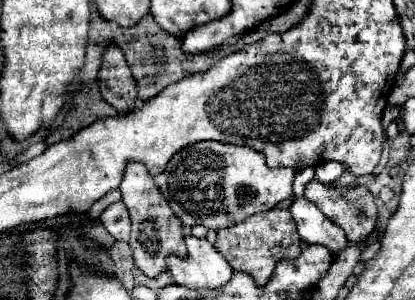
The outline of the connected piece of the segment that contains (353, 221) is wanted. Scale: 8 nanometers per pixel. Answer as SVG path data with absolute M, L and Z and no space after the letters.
M312 180L306 186L304 198L308 198L310 202L314 202L322 214L332 220L336 226L340 226L346 234L346 238L354 244L362 244L366 242L366 238L372 234L372 230L376 228L376 218L378 218L378 210L376 210L376 198L370 194L370 190L366 186L350 186L350 188L332 188L330 184L322 184L318 180Z

